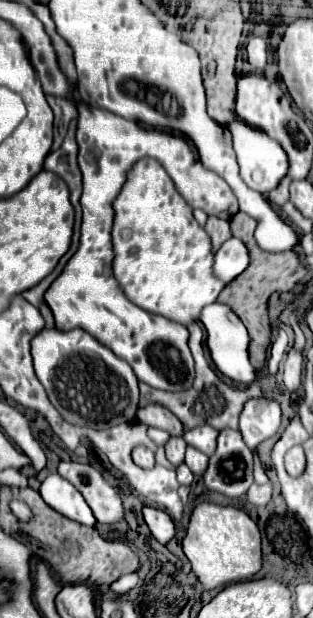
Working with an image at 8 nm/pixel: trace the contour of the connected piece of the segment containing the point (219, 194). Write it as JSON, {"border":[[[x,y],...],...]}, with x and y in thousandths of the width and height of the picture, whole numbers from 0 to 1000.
{"border":[[[249,170],[249,264],[268,283],[268,319],[262,319],[262,383],[256,403],[204,432],[198,445],[153,464],[147,490],[160,494],[179,532],[268,532],[300,542],[326,558],[364,568],[371,578],[409,584],[447,617],[492,629],[588,633],[620,613],[620,584],[601,561],[601,532],[518,510],[473,506],[409,487],[351,442],[364,422],[358,403],[358,361],[364,361],[364,325],[383,316],[415,273],[454,257],[486,254],[537,277],[569,312],[601,325],[607,335],[645,338],[665,348],[741,354],[760,345],[760,322],[696,280],[658,273],[633,257],[613,235],[543,212],[473,209],[428,196],[390,193],[332,176]]]}

